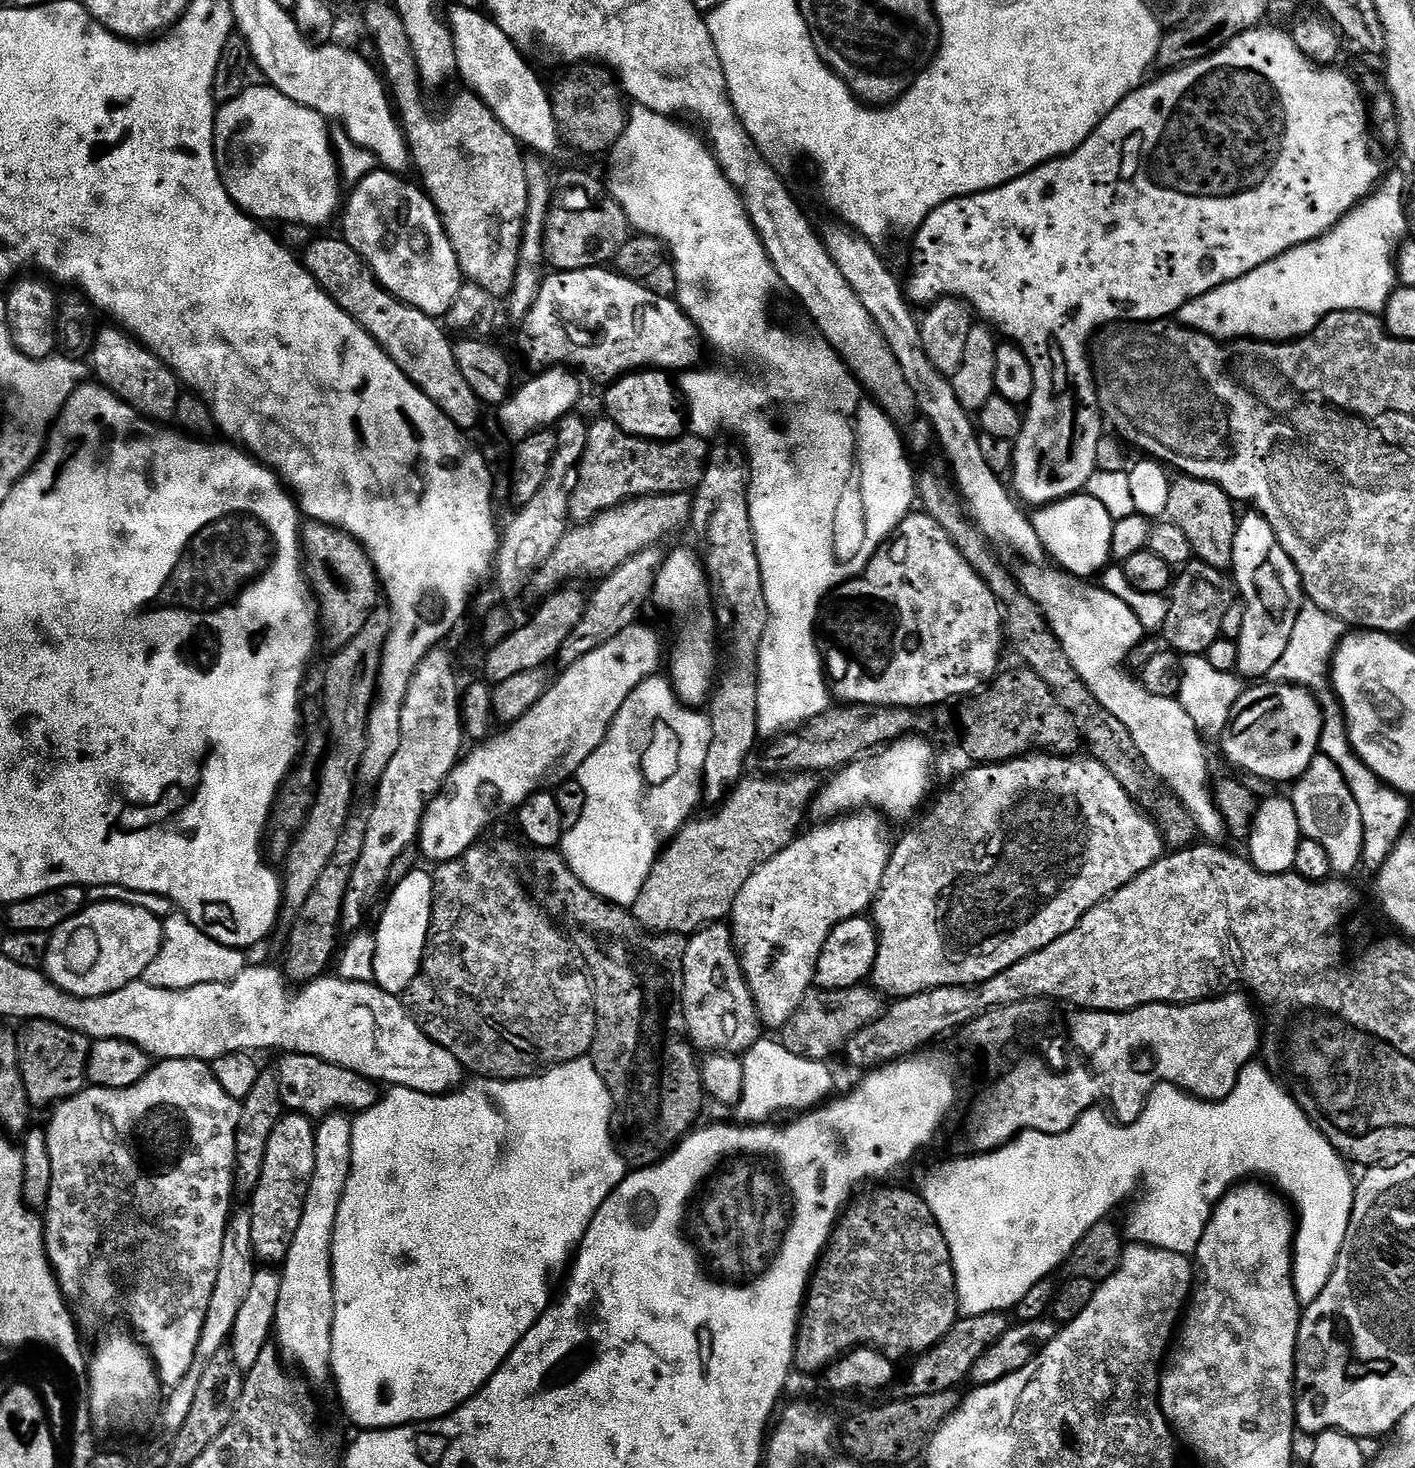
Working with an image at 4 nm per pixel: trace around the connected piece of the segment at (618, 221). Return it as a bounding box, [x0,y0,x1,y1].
[544,194,630,271]

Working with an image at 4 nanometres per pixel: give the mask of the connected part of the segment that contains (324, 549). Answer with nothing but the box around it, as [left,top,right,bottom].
[300,519,382,650]

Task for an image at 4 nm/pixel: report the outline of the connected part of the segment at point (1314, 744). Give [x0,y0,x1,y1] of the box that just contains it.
[1218,684,1323,782]

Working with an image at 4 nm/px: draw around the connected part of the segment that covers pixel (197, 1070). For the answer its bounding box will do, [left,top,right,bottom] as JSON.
[42,1060,241,1386]

